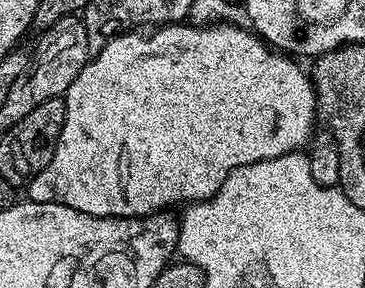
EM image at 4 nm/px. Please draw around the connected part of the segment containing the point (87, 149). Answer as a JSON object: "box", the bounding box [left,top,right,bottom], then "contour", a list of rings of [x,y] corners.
{"box":[27,20,317,218],"contour":[[[221,20],[221,21],[218,21],[218,22],[217,22],[217,23],[216,23],[216,24],[206,24],[206,25],[204,25],[204,26],[195,26],[195,25],[192,25],[192,24],[170,24],[170,25],[167,25],[167,26],[159,26],[159,27],[156,27],[156,28],[153,28],[153,29],[150,29],[150,30],[149,30],[149,31],[148,31],[148,32],[145,32],[145,33],[141,33],[141,32],[130,32],[130,33],[127,33],[127,34],[121,34],[121,35],[119,35],[119,37],[118,37],[118,38],[113,38],[113,39],[112,39],[112,40],[111,40],[111,41],[110,41],[110,42],[109,42],[109,43],[108,43],[108,44],[107,44],[107,45],[106,45],[106,46],[105,46],[105,47],[104,47],[104,48],[103,48],[103,49],[102,49],[102,50],[98,50],[98,51],[96,51],[96,53],[94,53],[94,54],[93,54],[93,55],[92,55],[92,57],[90,57],[90,60],[89,60],[89,62],[88,62],[88,63],[87,63],[87,65],[86,65],[86,66],[84,66],[84,68],[83,68],[83,69],[81,69],[81,71],[80,71],[80,72],[79,72],[79,76],[75,76],[75,80],[71,80],[71,88],[67,88],[67,92],[66,92],[66,93],[65,93],[65,94],[64,94],[64,95],[63,95],[63,97],[64,97],[64,100],[65,100],[65,123],[64,123],[64,124],[63,124],[63,132],[62,132],[62,133],[61,133],[61,135],[60,135],[60,136],[59,136],[59,144],[58,144],[58,145],[57,145],[57,147],[56,147],[56,148],[55,148],[55,156],[54,156],[54,157],[53,157],[53,159],[52,159],[52,160],[51,160],[51,164],[47,164],[47,168],[43,168],[43,172],[39,172],[39,173],[38,173],[38,174],[36,174],[36,176],[34,176],[34,178],[33,178],[33,179],[31,179],[31,180],[30,180],[30,181],[29,181],[29,183],[28,183],[28,184],[27,184],[27,190],[29,190],[29,194],[27,194],[27,198],[28,198],[28,201],[30,201],[30,202],[55,202],[55,201],[58,201],[58,202],[62,202],[62,203],[63,203],[63,204],[67,204],[67,208],[75,208],[75,209],[76,209],[76,210],[78,210],[78,211],[79,211],[79,212],[87,212],[87,213],[88,213],[88,214],[90,214],[90,215],[91,215],[91,216],[99,216],[99,217],[100,217],[100,218],[146,218],[146,216],[148,216],[148,215],[149,215],[149,214],[160,214],[160,213],[162,213],[162,212],[165,212],[165,211],[168,211],[168,210],[169,210],[169,209],[170,209],[170,208],[173,208],[173,207],[169,207],[169,206],[177,206],[177,205],[179,205],[179,206],[178,206],[178,207],[180,207],[180,206],[181,206],[181,205],[182,205],[182,204],[192,204],[192,203],[194,203],[194,202],[203,202],[203,201],[206,201],[206,200],[207,200],[207,199],[208,199],[208,198],[210,198],[210,196],[212,196],[212,194],[213,194],[213,193],[214,193],[214,192],[216,192],[216,191],[217,191],[217,190],[218,190],[218,188],[220,188],[220,186],[221,186],[221,185],[222,185],[222,184],[223,184],[223,180],[227,180],[227,176],[228,176],[228,175],[229,175],[229,171],[230,171],[230,169],[231,169],[231,164],[241,164],[241,163],[244,163],[244,162],[245,162],[245,161],[246,161],[246,158],[247,158],[247,155],[245,155],[245,134],[249,134],[249,133],[253,133],[253,134],[254,134],[254,138],[253,138],[253,143],[251,143],[251,144],[250,144],[250,146],[249,146],[249,150],[250,150],[250,152],[251,152],[251,153],[253,153],[253,154],[250,154],[250,155],[252,155],[252,157],[253,157],[253,158],[254,158],[254,159],[259,159],[259,158],[271,158],[271,157],[273,157],[273,155],[274,155],[274,154],[289,154],[289,153],[292,153],[292,152],[293,152],[293,151],[296,151],[296,150],[297,150],[297,149],[298,149],[298,148],[301,148],[301,147],[304,147],[304,146],[301,146],[301,145],[303,145],[303,144],[304,144],[304,142],[305,142],[305,141],[307,141],[307,140],[308,140],[308,138],[309,138],[309,133],[311,133],[311,132],[312,132],[312,130],[313,130],[313,118],[314,118],[314,122],[315,122],[315,115],[316,115],[316,114],[317,114],[317,93],[315,93],[315,91],[314,91],[314,90],[313,90],[313,80],[312,80],[312,77],[310,77],[310,75],[309,75],[309,74],[308,74],[308,73],[306,73],[306,71],[305,71],[305,74],[304,74],[304,72],[303,72],[303,71],[301,71],[301,66],[300,66],[300,64],[301,64],[301,65],[302,65],[302,63],[301,63],[301,62],[300,62],[300,61],[297,61],[297,60],[294,60],[294,59],[293,59],[293,58],[292,58],[292,57],[290,57],[290,55],[288,55],[288,54],[286,54],[286,53],[284,53],[284,52],[282,52],[282,51],[280,51],[280,50],[278,50],[278,49],[276,49],[276,48],[270,48],[270,47],[269,47],[269,46],[268,46],[268,45],[267,45],[267,43],[266,43],[266,41],[265,41],[265,39],[264,39],[264,38],[262,38],[262,37],[260,37],[260,36],[258,36],[258,35],[257,35],[257,34],[256,34],[256,33],[254,33],[254,31],[253,31],[253,30],[252,30],[252,29],[249,29],[249,28],[246,28],[246,27],[245,27],[245,26],[244,26],[244,25],[241,25],[241,24],[230,24],[230,23],[228,23],[228,22],[226,22],[226,21],[224,21],[224,20]]]}

